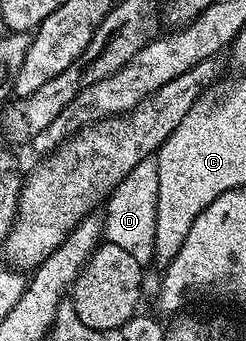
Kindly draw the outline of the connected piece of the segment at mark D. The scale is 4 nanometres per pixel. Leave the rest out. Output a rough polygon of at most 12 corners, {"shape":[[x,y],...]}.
{"shape":[[158,161],[135,165],[103,209],[104,240],[153,261]]}

